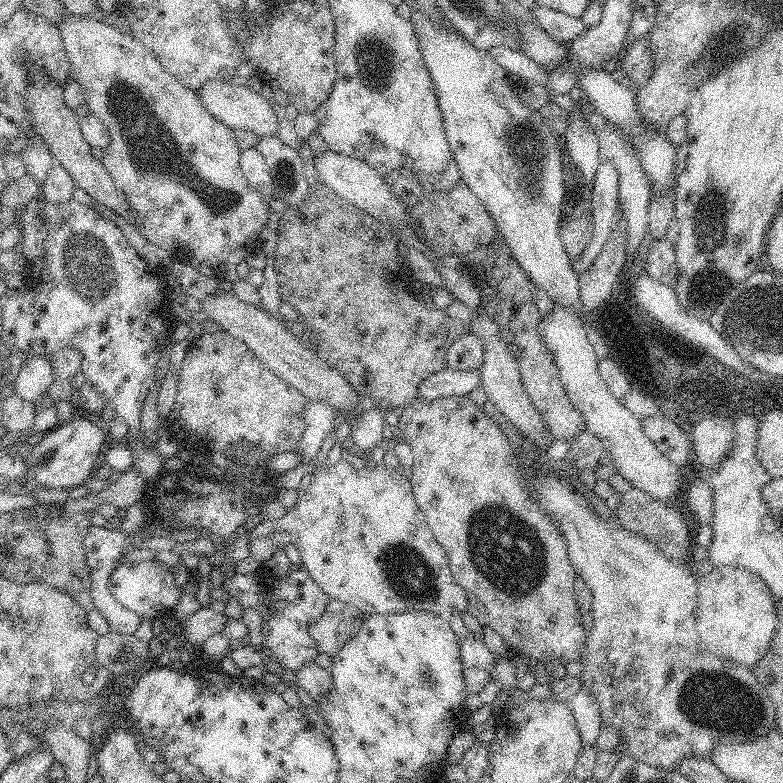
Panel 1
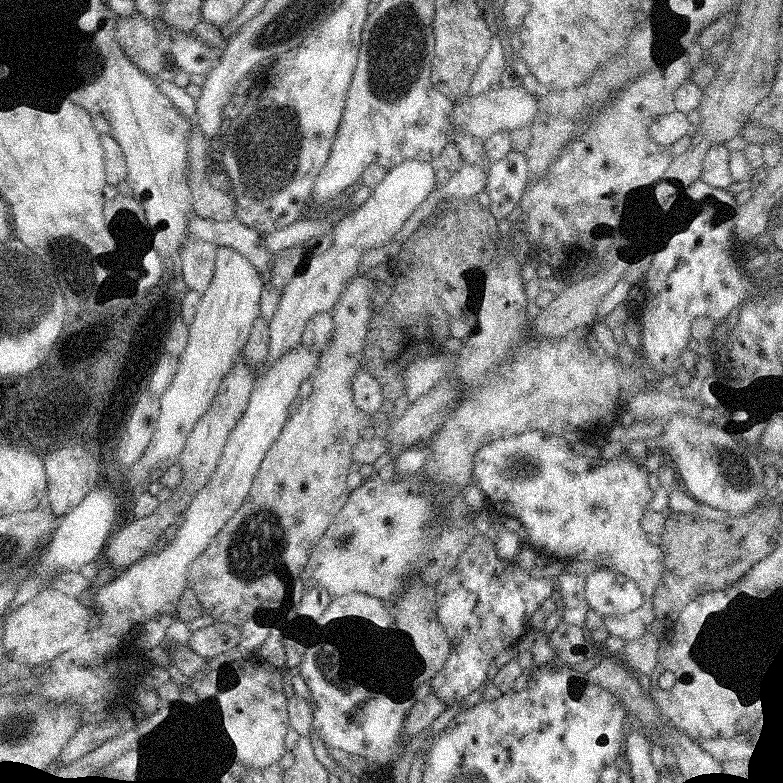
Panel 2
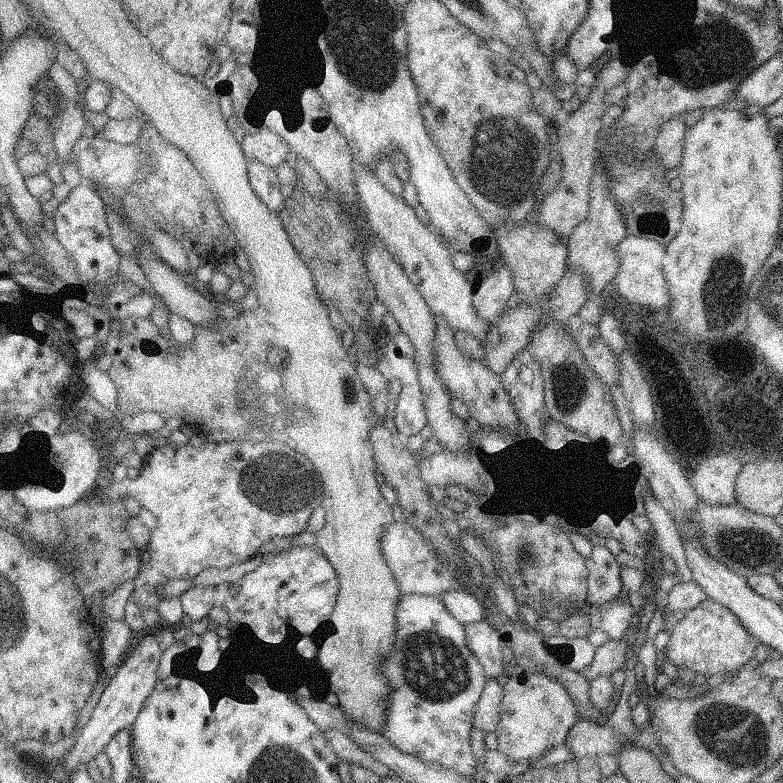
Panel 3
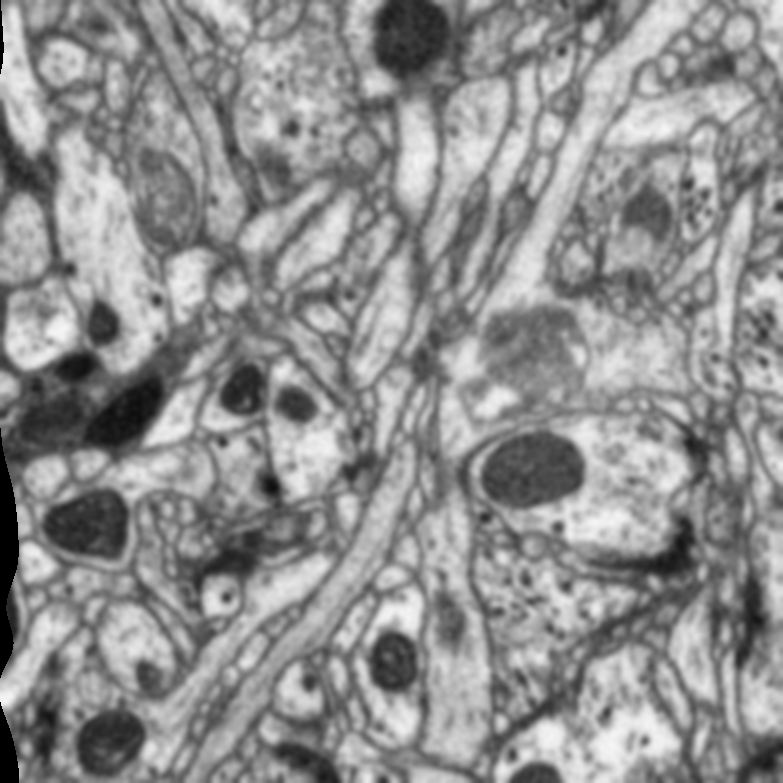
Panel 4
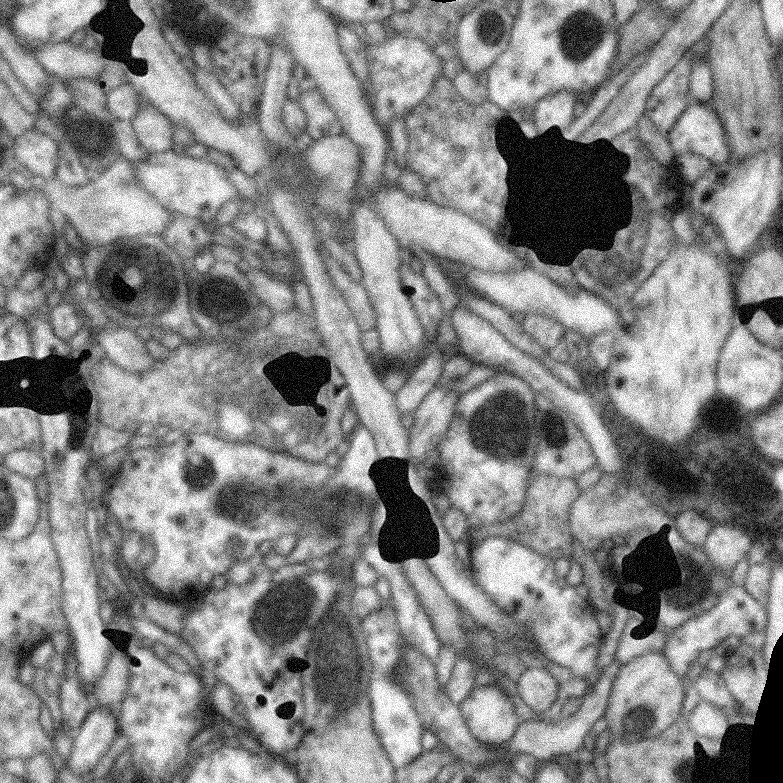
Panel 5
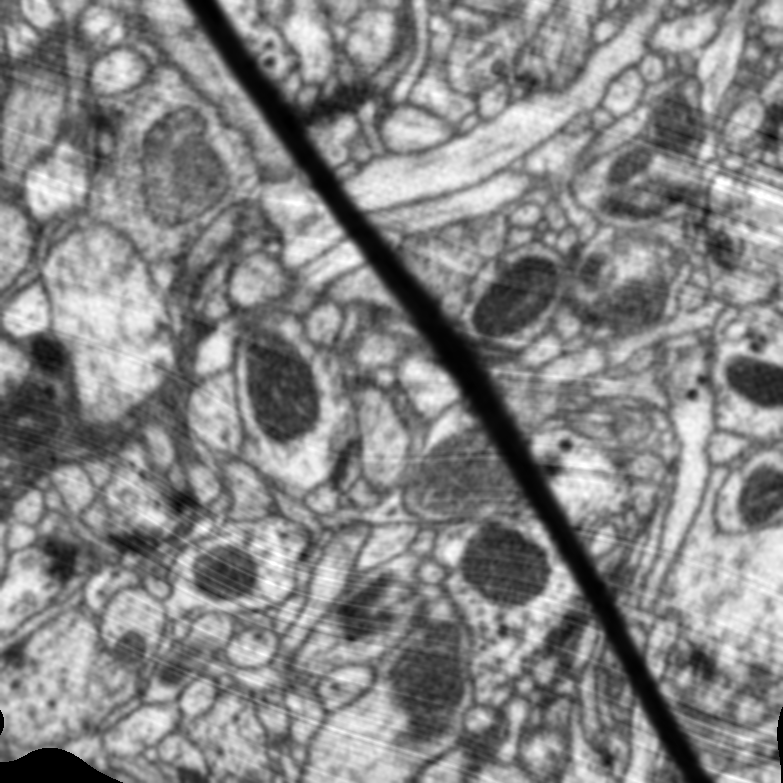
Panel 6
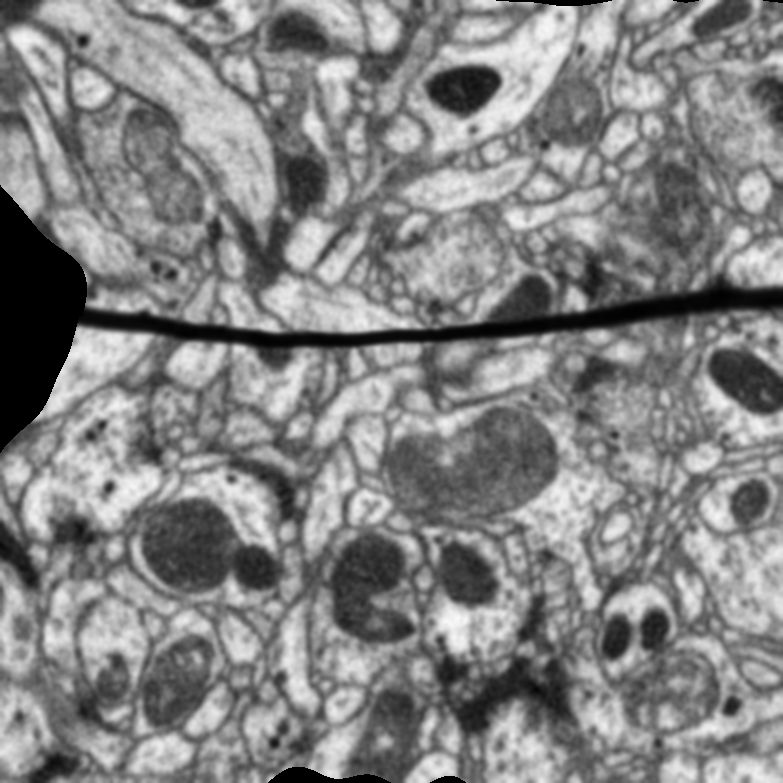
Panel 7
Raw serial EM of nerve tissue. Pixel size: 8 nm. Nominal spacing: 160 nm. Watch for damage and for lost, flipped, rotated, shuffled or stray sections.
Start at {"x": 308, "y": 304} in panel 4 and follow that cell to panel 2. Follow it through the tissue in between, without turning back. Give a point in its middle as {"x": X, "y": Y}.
{"x": 222, "y": 233}

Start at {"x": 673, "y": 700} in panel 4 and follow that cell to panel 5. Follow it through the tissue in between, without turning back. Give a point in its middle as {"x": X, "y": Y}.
{"x": 96, "y": 735}

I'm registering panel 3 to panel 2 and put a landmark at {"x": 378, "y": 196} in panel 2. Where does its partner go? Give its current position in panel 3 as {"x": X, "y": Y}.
{"x": 390, "y": 199}

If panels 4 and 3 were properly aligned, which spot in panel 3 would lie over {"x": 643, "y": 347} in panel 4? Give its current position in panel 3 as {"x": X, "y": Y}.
{"x": 172, "y": 372}

